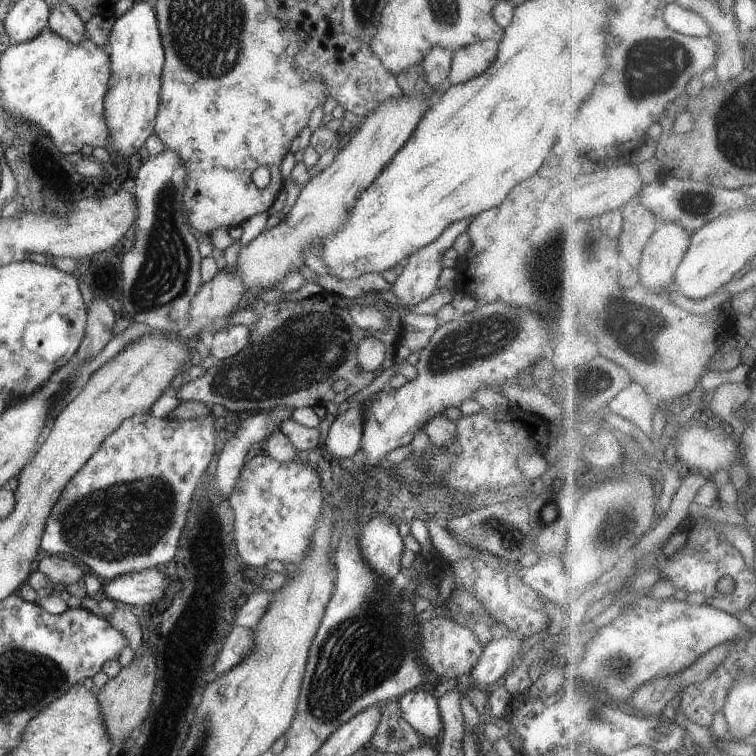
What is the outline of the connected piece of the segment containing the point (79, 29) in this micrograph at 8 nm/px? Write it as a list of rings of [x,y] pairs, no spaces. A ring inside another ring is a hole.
[[[59,4],[50,10],[48,28],[76,45],[87,38],[83,20],[69,4]]]

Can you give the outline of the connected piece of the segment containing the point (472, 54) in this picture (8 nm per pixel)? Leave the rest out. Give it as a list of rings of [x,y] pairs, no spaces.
[[[492,39],[459,48],[453,54],[448,82],[457,85],[482,74],[494,62],[498,49],[499,42]]]

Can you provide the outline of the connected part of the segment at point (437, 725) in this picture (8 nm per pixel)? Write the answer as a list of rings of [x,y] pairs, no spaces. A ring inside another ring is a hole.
[[[421,688],[407,691],[397,699],[403,718],[424,742],[434,741],[443,729],[439,701]]]

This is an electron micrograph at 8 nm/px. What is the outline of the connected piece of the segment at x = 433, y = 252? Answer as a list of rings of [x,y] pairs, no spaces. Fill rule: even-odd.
[[[467,218],[456,220],[434,242],[417,250],[404,260],[403,271],[398,275],[396,282],[391,284],[390,290],[396,295],[397,299],[403,302],[406,310],[438,292],[438,276],[443,269],[440,258],[452,247],[458,235],[467,232],[470,225],[470,220]]]

